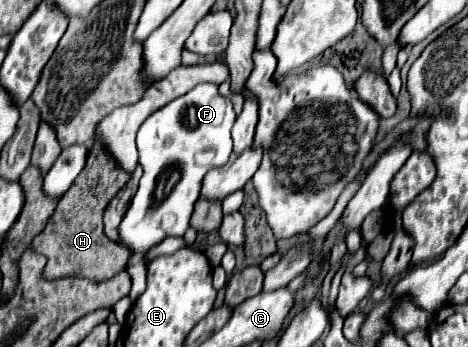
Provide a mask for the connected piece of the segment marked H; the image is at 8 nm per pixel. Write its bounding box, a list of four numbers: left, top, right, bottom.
[33,142,131,282]

